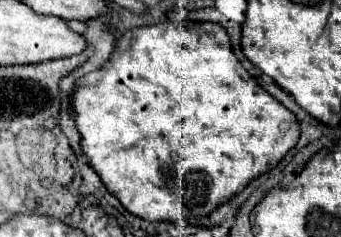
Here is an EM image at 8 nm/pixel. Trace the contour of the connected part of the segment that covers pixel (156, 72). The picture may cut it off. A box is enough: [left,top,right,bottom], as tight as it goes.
[72,19,300,221]

